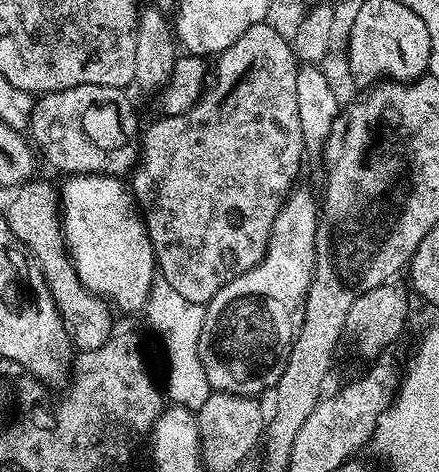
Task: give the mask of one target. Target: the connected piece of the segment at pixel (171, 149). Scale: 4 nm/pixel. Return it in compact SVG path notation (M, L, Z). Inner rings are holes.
M266 21L258 22L250 26L236 42L229 44L229 48L225 48L223 53L214 59L214 62L209 74L209 81L204 85L203 95L199 97L199 101L180 114L159 116L159 119L148 130L146 127L142 131L139 160L130 175L129 189L145 219L147 235L151 237L152 246L159 242L159 206L167 206L167 214L163 214L163 222L167 222L167 226L171 226L171 230L167 230L167 246L195 246L195 250L191 250L191 254L195 254L195 258L191 258L191 254L183 254L183 258L187 258L187 262L219 262L219 279L225 283L230 282L234 275L253 269L265 256L273 220L277 220L277 212L282 208L283 201L287 199L288 194L296 185L295 177L299 174L299 165L302 164L303 158L305 159L305 151L297 106L299 67L290 41L279 36L274 28L267 25ZM175 222L183 222L183 226L179 226L179 230L175 230Z

